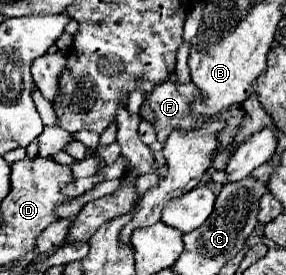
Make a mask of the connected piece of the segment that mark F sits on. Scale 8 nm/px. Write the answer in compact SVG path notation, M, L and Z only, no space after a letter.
M172 71L168 81L156 85L152 93L144 99L140 107L140 117L150 121L156 139L164 143L172 129L192 129L198 125L190 111L196 87L192 83L176 83L176 73Z

